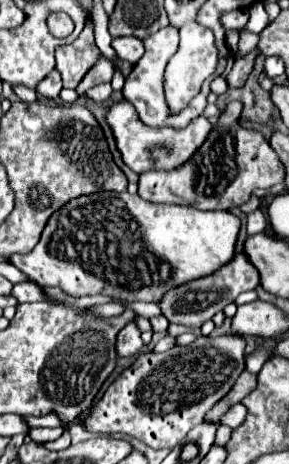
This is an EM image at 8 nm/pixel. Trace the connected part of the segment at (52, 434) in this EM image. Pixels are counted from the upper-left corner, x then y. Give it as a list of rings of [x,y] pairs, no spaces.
[[[62,427],[56,429],[30,429],[30,437],[36,443],[48,443],[48,441],[56,441],[62,435]]]

